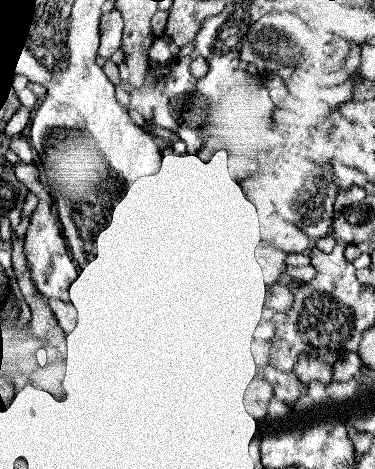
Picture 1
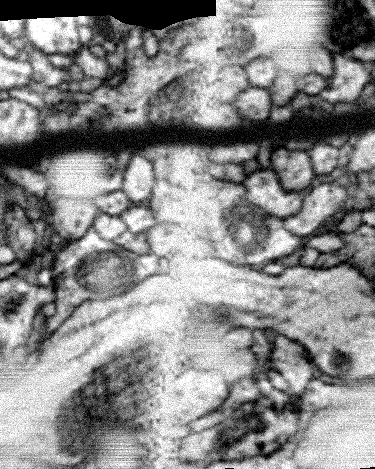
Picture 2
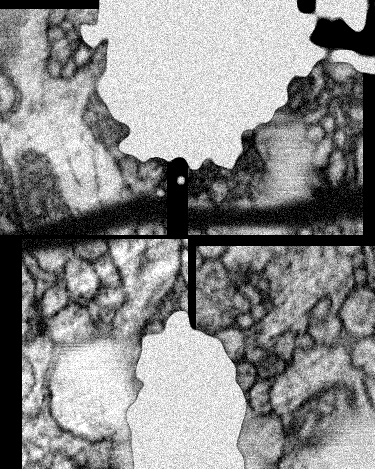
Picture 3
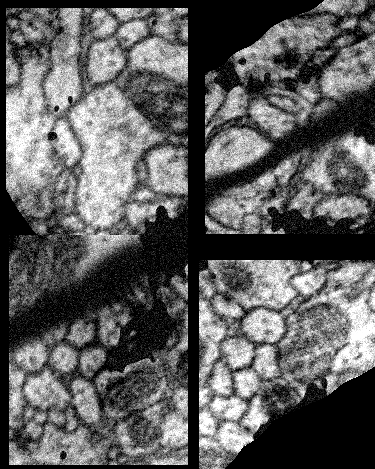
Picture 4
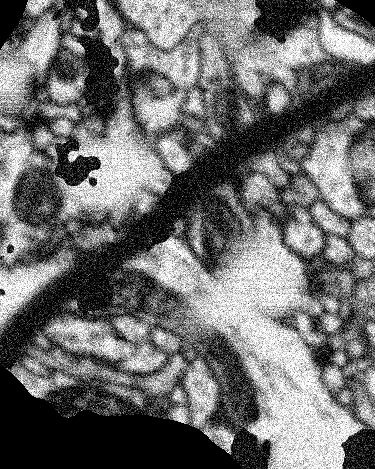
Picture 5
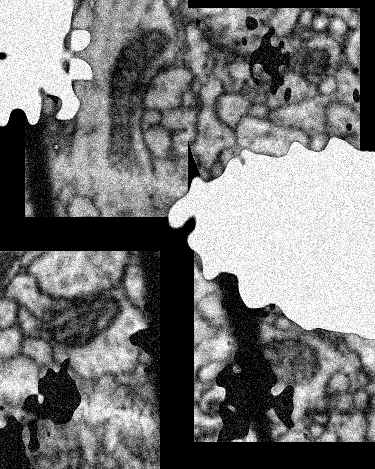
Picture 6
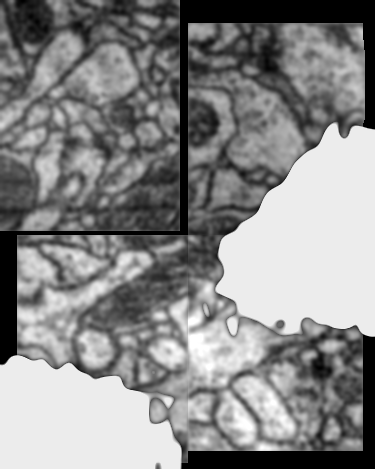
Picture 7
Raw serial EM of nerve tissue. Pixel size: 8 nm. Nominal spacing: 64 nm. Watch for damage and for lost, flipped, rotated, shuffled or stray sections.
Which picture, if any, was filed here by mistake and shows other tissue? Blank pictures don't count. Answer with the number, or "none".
7

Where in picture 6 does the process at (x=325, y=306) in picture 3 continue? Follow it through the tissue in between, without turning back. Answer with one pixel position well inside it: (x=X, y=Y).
(x=104, y=386)

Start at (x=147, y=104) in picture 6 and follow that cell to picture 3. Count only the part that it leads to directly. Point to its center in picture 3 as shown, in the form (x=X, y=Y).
(x=72, y=326)

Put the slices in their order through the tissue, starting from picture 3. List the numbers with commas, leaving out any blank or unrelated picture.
3, 4, 2, 1, 5, 6

